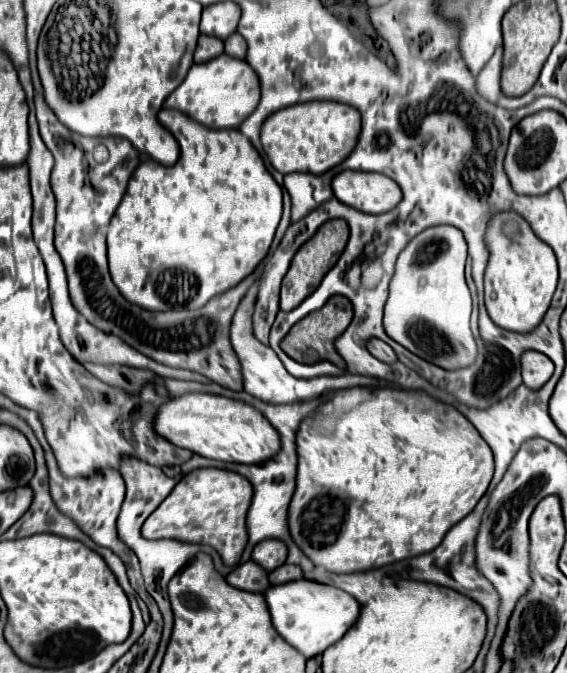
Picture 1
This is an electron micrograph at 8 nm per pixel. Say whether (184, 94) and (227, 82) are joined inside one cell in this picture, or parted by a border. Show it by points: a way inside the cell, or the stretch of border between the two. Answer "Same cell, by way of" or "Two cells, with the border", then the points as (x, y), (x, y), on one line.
Same cell, by way of (184, 88)

